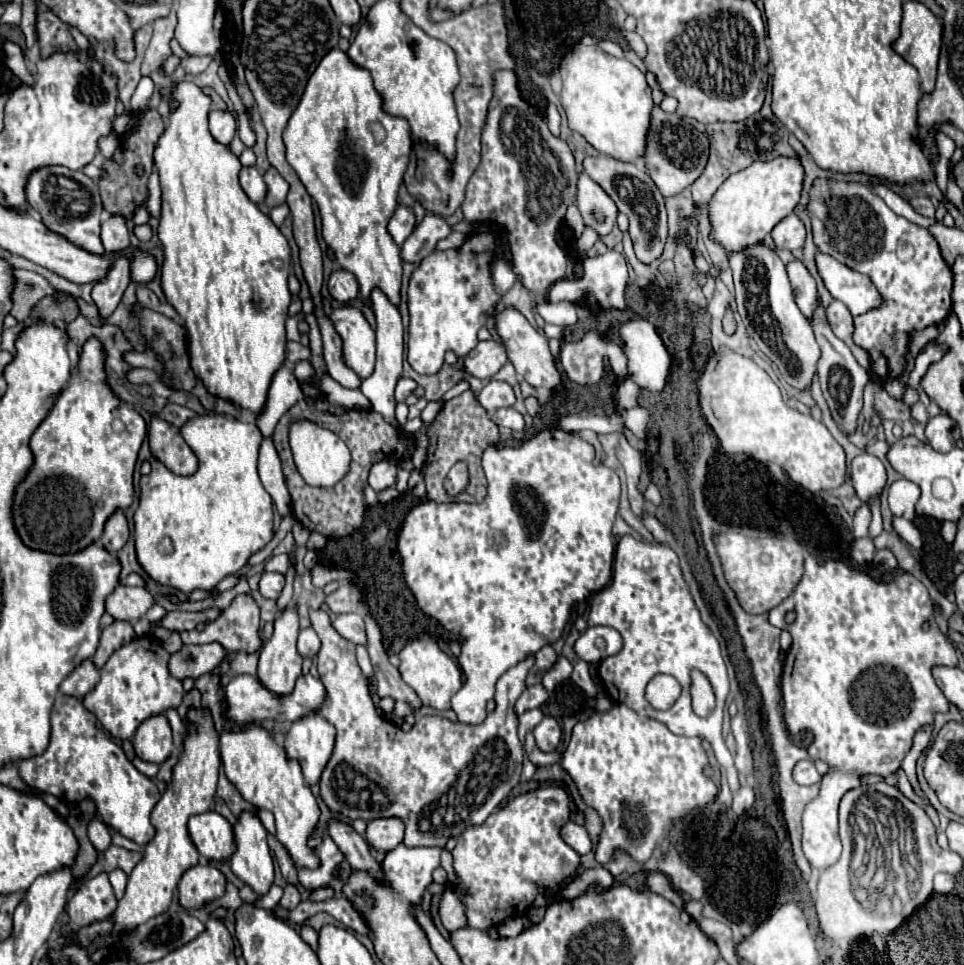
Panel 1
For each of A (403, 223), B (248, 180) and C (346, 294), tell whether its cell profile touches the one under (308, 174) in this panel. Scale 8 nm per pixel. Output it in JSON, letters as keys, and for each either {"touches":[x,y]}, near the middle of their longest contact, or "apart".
{"A":{"touches":[387,229]},"B":"apart","C":{"touches":[353,276]}}

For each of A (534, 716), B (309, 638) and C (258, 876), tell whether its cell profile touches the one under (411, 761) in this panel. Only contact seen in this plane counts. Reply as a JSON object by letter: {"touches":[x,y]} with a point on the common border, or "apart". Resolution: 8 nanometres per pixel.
{"A":{"touches":[517,727]},"B":{"touches":[318,637]},"C":"apart"}

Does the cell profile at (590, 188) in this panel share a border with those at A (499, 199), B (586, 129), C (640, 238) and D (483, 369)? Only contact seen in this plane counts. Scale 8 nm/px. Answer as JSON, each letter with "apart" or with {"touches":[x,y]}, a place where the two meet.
{"A":{"touches":[576,188]},"B":"apart","C":{"touches":[603,190]},"D":"apart"}

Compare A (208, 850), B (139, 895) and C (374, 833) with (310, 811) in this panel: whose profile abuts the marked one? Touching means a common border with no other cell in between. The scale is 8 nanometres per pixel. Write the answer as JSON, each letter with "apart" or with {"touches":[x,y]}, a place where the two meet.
{"A":"apart","B":{"touches":[218,749]},"C":"apart"}

